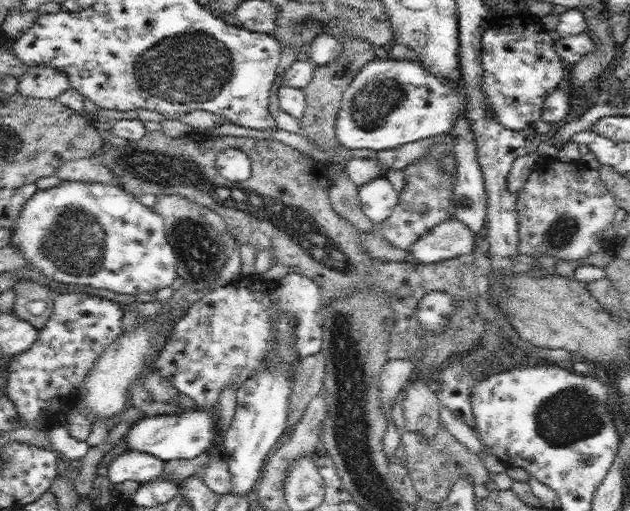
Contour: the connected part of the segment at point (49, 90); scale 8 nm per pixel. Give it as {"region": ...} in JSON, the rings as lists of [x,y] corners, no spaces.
{"region":[[[37,65],[26,75],[17,77],[17,92],[22,96],[55,99],[69,88],[69,78],[50,65]]]}

